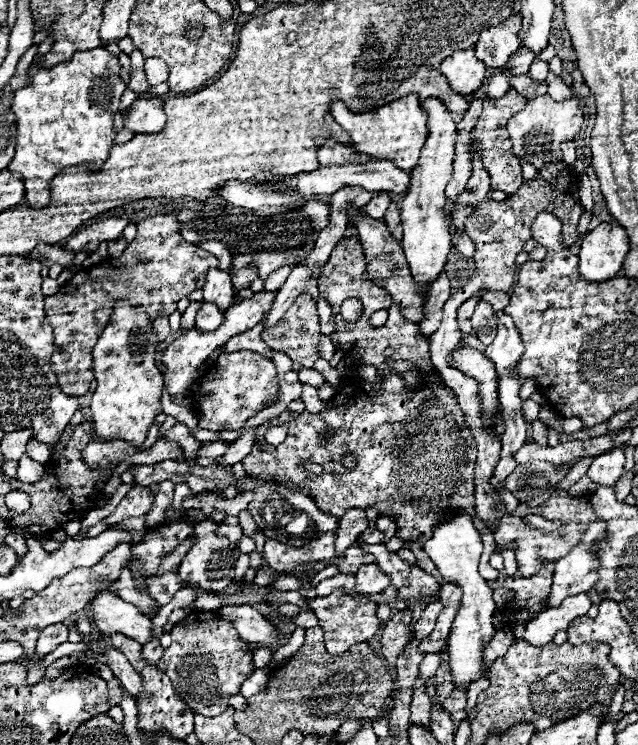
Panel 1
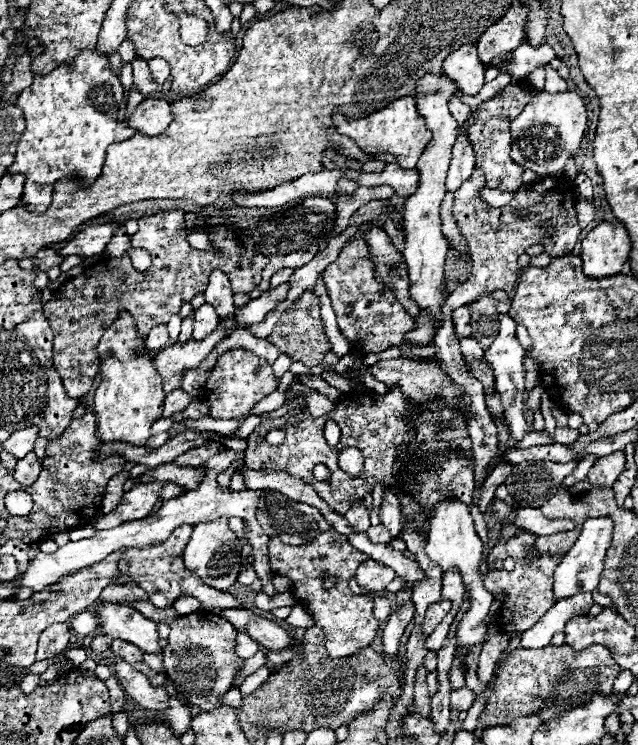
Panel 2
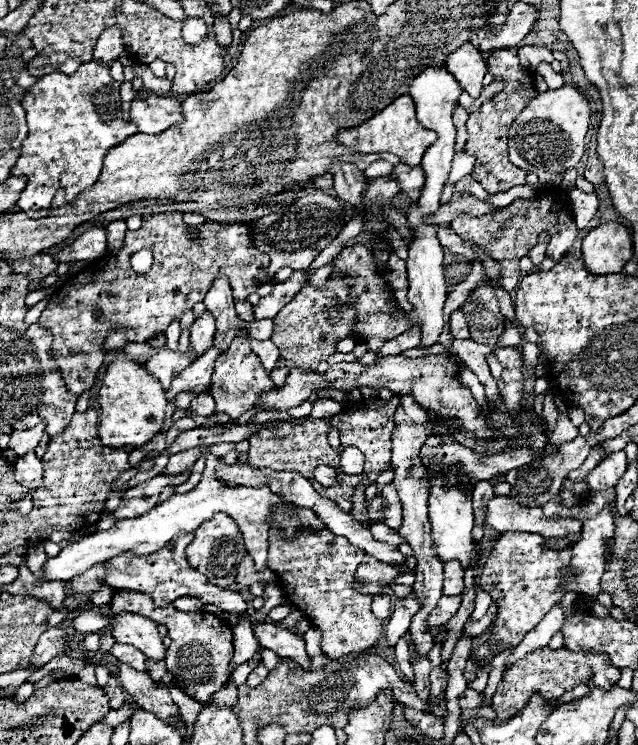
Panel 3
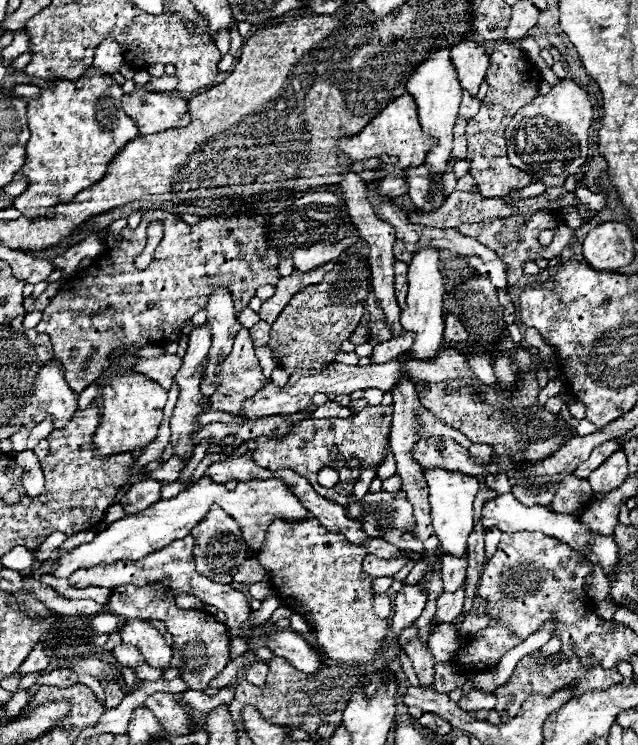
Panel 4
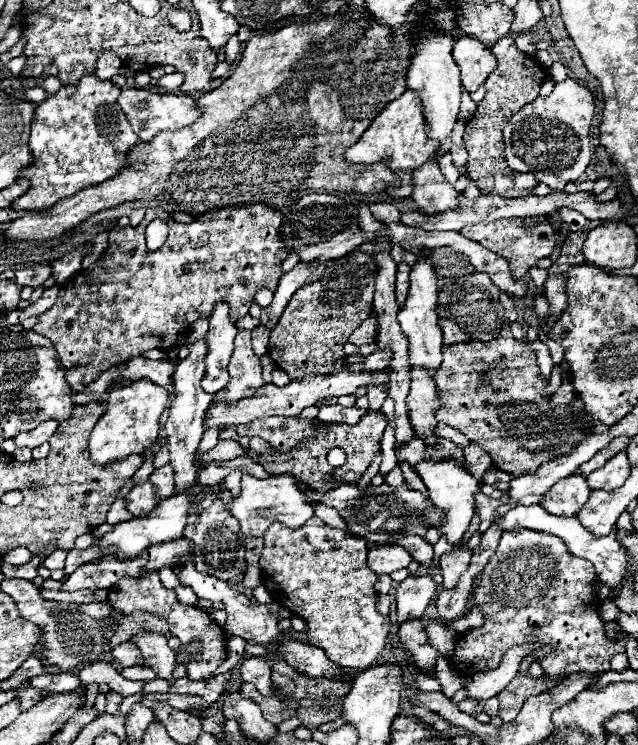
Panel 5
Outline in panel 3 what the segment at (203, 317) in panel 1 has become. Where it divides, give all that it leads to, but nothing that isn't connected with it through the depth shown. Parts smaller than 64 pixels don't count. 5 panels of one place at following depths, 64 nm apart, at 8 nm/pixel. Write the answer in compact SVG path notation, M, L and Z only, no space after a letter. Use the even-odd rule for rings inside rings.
M204 312L190 328L190 350L192 354L196 354L196 358L200 358L210 346L212 346L212 338L214 338L214 318L210 316L210 312Z

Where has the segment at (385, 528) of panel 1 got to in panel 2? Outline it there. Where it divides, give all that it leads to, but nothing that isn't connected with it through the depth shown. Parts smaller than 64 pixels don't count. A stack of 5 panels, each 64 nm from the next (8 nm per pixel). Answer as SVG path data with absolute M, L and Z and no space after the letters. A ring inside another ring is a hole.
M390 488L384 492L384 502L382 502L382 508L380 508L380 520L390 530L392 536L400 534L400 530L402 530L400 502L398 502L396 494Z

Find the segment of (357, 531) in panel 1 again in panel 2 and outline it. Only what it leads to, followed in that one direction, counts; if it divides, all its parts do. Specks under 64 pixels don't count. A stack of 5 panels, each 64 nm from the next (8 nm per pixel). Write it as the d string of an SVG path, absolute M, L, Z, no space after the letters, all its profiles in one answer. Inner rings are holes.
M364 502L352 506L346 512L346 518L348 518L348 524L352 524L352 528L358 530L358 532L366 532L370 528L370 512L366 510Z

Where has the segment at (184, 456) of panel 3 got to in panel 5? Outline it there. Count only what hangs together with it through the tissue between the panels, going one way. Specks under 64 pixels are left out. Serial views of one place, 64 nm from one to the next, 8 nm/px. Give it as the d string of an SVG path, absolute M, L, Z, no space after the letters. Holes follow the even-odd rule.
M166 464L162 468L156 468L150 476L150 482L154 484L156 490L156 502L160 504L164 498L170 498L172 494L168 494L170 490L174 490L174 474L172 474L172 466Z

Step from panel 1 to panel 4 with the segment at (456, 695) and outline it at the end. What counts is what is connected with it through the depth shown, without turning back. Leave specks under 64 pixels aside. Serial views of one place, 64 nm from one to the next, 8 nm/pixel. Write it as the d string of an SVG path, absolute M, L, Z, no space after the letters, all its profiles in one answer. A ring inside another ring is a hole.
M472 690L470 694L466 694L466 696L460 698L458 706L462 710L466 710L466 712L470 712L470 710L494 710L496 696L494 694L482 694L482 692Z

